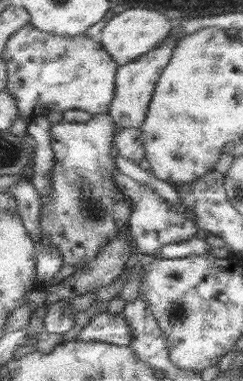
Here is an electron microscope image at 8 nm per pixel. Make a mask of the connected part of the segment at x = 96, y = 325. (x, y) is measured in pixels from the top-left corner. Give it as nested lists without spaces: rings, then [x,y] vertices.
[[[109,312],[93,317],[78,338],[84,342],[108,342],[118,346],[132,346],[134,341],[132,326],[128,324],[126,314],[112,315]]]

